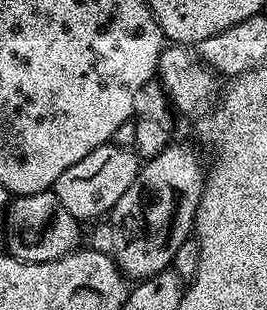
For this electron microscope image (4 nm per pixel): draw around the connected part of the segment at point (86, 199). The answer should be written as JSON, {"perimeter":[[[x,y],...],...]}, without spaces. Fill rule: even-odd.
{"perimeter":[[[108,144],[95,147],[91,155],[79,159],[75,167],[67,167],[51,192],[71,211],[71,215],[76,217],[78,222],[86,223],[92,217],[101,217],[112,214],[115,203],[119,203],[119,198],[123,196],[123,191],[135,183],[139,160],[137,161],[136,152],[133,149],[122,149],[120,145]]]}

